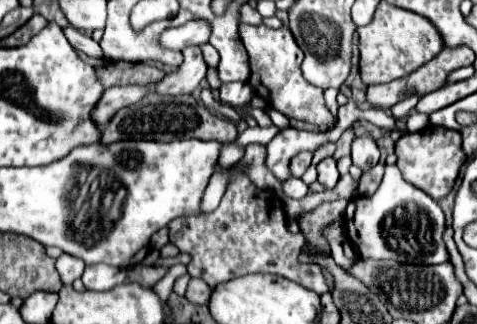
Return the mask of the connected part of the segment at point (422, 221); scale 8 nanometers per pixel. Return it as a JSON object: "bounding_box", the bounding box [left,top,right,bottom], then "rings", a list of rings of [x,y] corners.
{"bounding_box":[345,165,449,265],"rings":[[[387,165],[383,183],[371,197],[357,197],[349,201],[345,211],[347,237],[357,247],[361,259],[395,259],[411,265],[437,265],[449,261],[443,245],[445,215],[437,201],[425,191],[407,183],[397,165]]]}

